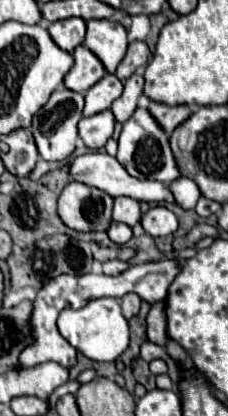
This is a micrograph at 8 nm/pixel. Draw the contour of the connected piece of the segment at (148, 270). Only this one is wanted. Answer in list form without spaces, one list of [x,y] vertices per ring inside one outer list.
[[[160,260],[160,262],[148,262],[148,264],[136,264],[130,266],[126,272],[118,274],[118,276],[106,276],[106,274],[60,274],[52,280],[48,280],[40,290],[38,296],[34,298],[34,310],[30,316],[30,336],[32,336],[32,344],[28,344],[18,360],[20,360],[20,368],[34,368],[38,364],[44,362],[58,362],[64,368],[72,368],[76,364],[76,348],[68,344],[66,338],[62,338],[62,334],[56,330],[56,318],[64,308],[82,308],[84,304],[88,304],[90,300],[96,298],[122,298],[128,292],[138,294],[142,300],[156,304],[162,298],[166,298],[168,286],[172,284],[172,280],[176,278],[176,274],[180,272],[180,262],[178,260]]]

